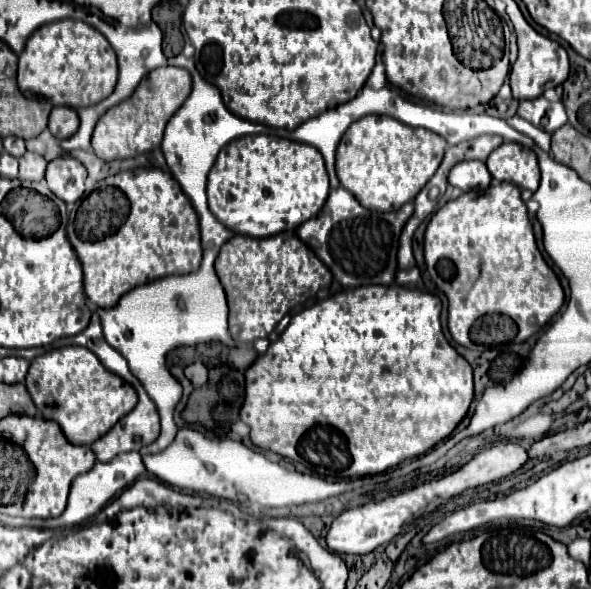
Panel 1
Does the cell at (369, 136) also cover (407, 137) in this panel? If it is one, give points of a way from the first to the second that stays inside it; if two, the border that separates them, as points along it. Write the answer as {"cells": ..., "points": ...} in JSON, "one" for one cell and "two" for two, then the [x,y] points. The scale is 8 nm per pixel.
{"cells":"one","points":[[400,131]]}

